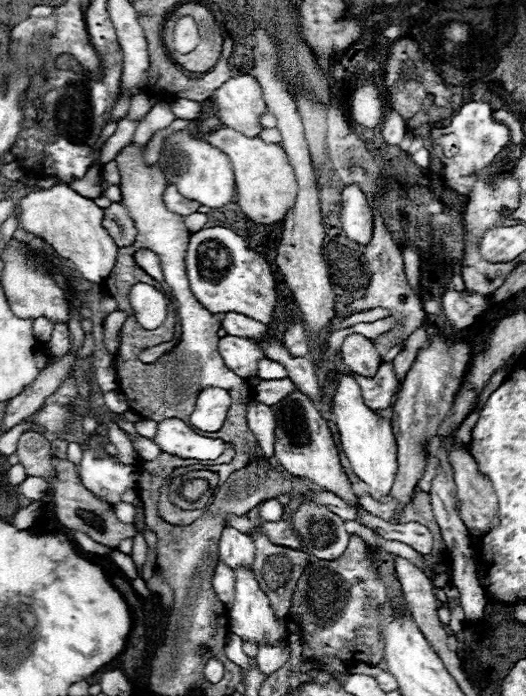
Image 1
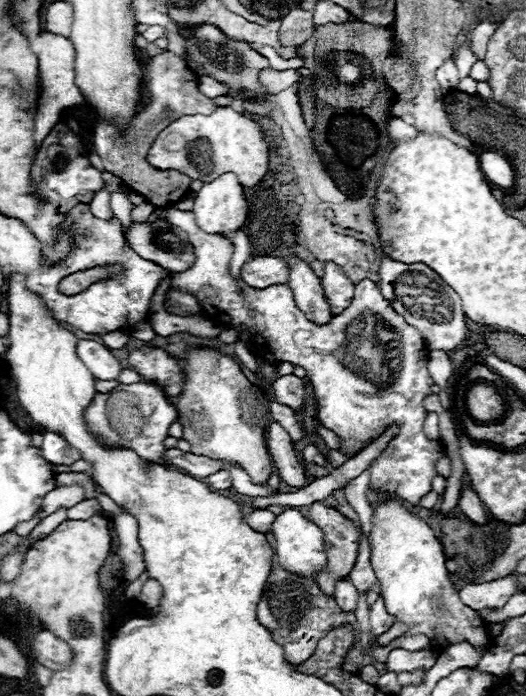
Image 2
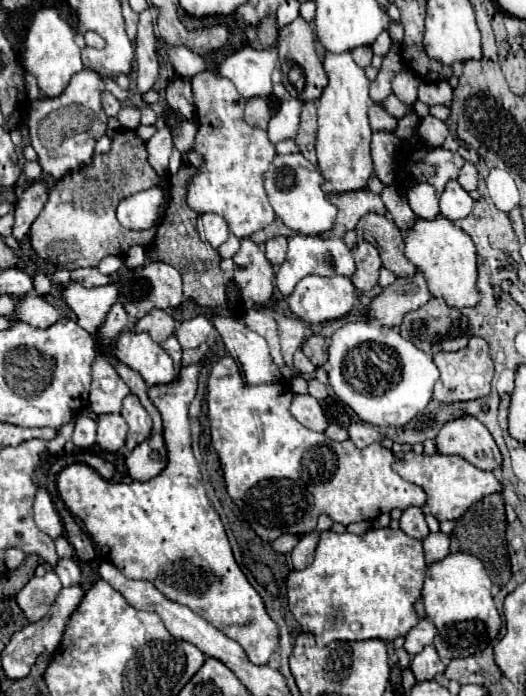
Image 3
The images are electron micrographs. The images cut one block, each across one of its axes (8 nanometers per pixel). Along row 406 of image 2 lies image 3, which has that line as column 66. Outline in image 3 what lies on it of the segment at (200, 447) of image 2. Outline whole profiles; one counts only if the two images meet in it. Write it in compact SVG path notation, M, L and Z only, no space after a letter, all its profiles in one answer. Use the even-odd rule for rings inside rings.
M122 128L114 142L110 152L106 154L94 154L92 164L84 166L78 172L72 172L64 178L60 178L54 188L48 192L48 202L44 204L42 212L38 214L38 218L32 222L30 226L30 244L34 248L34 252L46 260L52 262L56 268L66 268L66 270L76 270L78 266L98 266L98 262L112 254L112 256L120 256L124 258L128 248L134 244L140 246L150 246L156 238L156 234L140 234L140 230L128 230L124 228L118 218L116 218L116 206L122 198L136 194L138 190L148 190L152 186L156 186L160 182L160 176L152 170L152 166L148 164L148 154L146 154L146 144L144 140L140 140L136 136L134 130L126 130Z

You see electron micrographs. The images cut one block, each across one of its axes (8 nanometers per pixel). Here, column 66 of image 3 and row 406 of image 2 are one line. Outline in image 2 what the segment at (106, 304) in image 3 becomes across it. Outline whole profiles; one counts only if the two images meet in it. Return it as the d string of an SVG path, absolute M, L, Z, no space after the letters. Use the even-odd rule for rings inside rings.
M294 374L282 376L276 382L272 382L272 388L274 388L276 400L282 406L292 408L294 412L300 412L304 408L304 402L306 402L306 386L304 386L302 378L298 378Z

